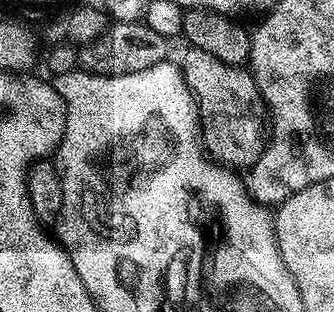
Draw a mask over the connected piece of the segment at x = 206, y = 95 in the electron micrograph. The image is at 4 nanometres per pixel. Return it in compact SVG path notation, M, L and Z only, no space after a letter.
M185 48L181 68L199 113L199 136L206 156L231 171L247 171L263 154L265 106L250 68L230 65L208 52Z

